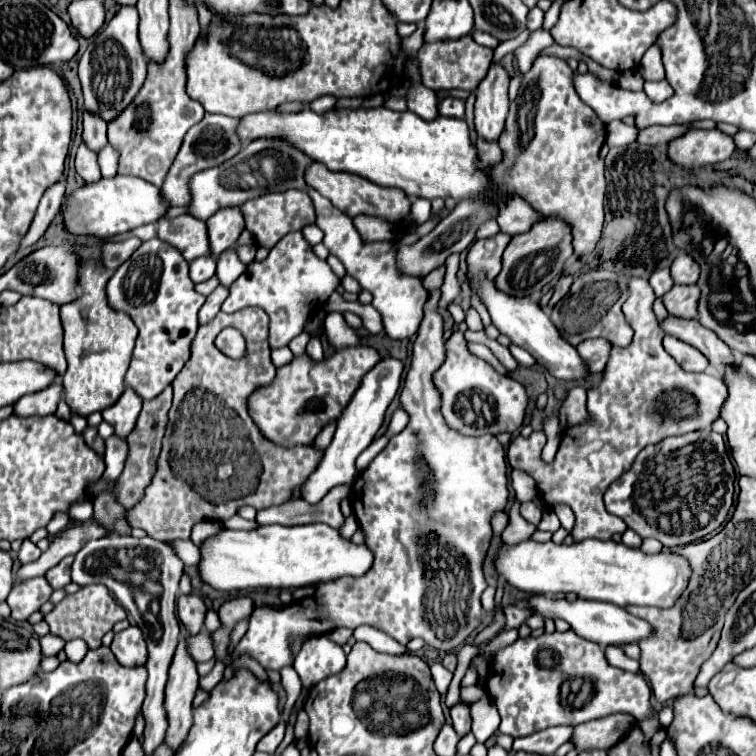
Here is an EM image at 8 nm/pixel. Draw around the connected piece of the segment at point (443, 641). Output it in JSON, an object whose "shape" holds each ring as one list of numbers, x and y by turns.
{"shape":[[432,290,424,306,424,320,416,334,412,348,412,366,406,376,400,404,410,414,408,426,390,438,386,448,368,464,364,472,352,484,350,506,358,520,358,526,364,532,364,544,374,554,374,564,368,574,360,578,336,578,316,586,312,598,274,610,268,606,258,606,252,612,250,628,246,636,236,646,234,658,248,652,264,668,280,670,292,666,292,652,288,648,288,636,316,636,328,634,334,628,358,628,360,624,374,626,400,644,408,644,412,638,422,638,426,646,452,652,462,646,468,636,482,624,482,604,480,594,486,588,482,562,492,538,490,518,496,510,504,510,508,502,508,466,504,448,492,436,468,438,458,430,452,430,440,414,440,392,432,382,432,374,442,366,446,358,444,338,442,338,442,318,438,314,440,290]]}

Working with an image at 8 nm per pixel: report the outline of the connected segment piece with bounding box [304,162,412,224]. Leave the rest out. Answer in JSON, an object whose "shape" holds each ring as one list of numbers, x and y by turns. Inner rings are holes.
{"shape":[[312,162,304,174,304,180,308,182,310,188,318,190,324,198,328,198,338,210,348,214,350,218,358,214,372,214,372,216,382,216,388,218,392,224,398,224,406,218,410,212,410,200,402,190,396,188,384,188,376,186,374,182,368,182,366,178,360,178,358,174,348,174,348,172,330,172,322,162]]}

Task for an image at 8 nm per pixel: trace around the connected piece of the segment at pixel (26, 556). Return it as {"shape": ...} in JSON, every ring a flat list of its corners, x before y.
{"shape":[[24,540,22,548,20,548,20,552,18,552,18,558,20,558,20,562,22,562,22,564,26,564,26,562,36,560,40,554,42,554,42,552,40,552,40,548,38,548,34,542]]}

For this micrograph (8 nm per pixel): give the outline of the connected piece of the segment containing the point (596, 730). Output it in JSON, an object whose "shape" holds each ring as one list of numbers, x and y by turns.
{"shape":[[610,714,608,718,584,722,576,726,576,734,572,734,572,744,578,752,594,750,594,748,612,748,618,740,622,740,628,730,634,726,634,718,630,714]]}

